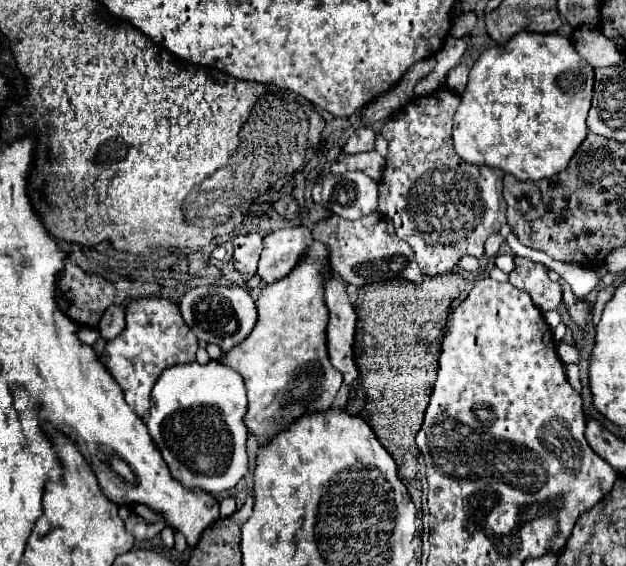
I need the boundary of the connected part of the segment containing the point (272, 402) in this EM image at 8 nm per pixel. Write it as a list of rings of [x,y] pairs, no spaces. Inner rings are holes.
[[[315,241],[293,273],[261,289],[255,329],[243,343],[219,357],[223,365],[235,369],[245,379],[249,405],[243,423],[257,437],[259,445],[267,445],[299,417],[327,411],[343,383],[327,355],[327,305],[323,301],[327,267],[327,249]]]

